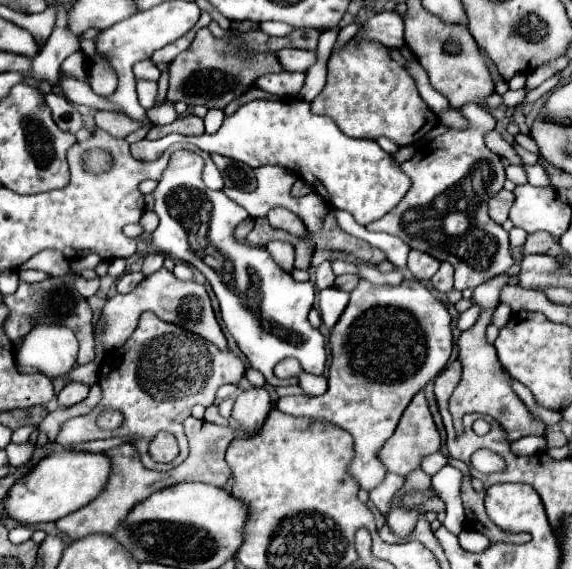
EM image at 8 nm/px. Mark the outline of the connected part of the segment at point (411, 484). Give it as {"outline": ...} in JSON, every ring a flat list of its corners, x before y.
{"outline":[[417,468,415,472,411,472,411,476,405,476,405,484,401,488,401,494,409,492,409,490,425,490,431,486,431,476,425,474,421,468]]}

